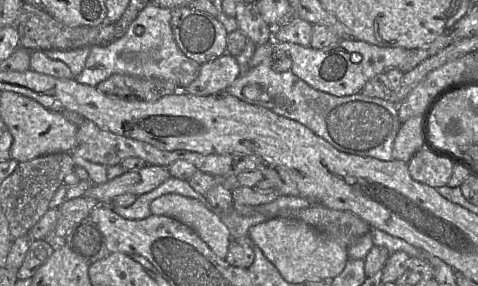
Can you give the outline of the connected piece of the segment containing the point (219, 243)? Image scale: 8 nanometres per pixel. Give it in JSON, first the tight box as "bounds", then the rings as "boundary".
{"bounds":[150,194,231,258],"boundary":[[[165,194],[151,202],[150,211],[189,226],[219,258],[226,258],[231,244],[229,228],[202,202],[180,194]]]}

